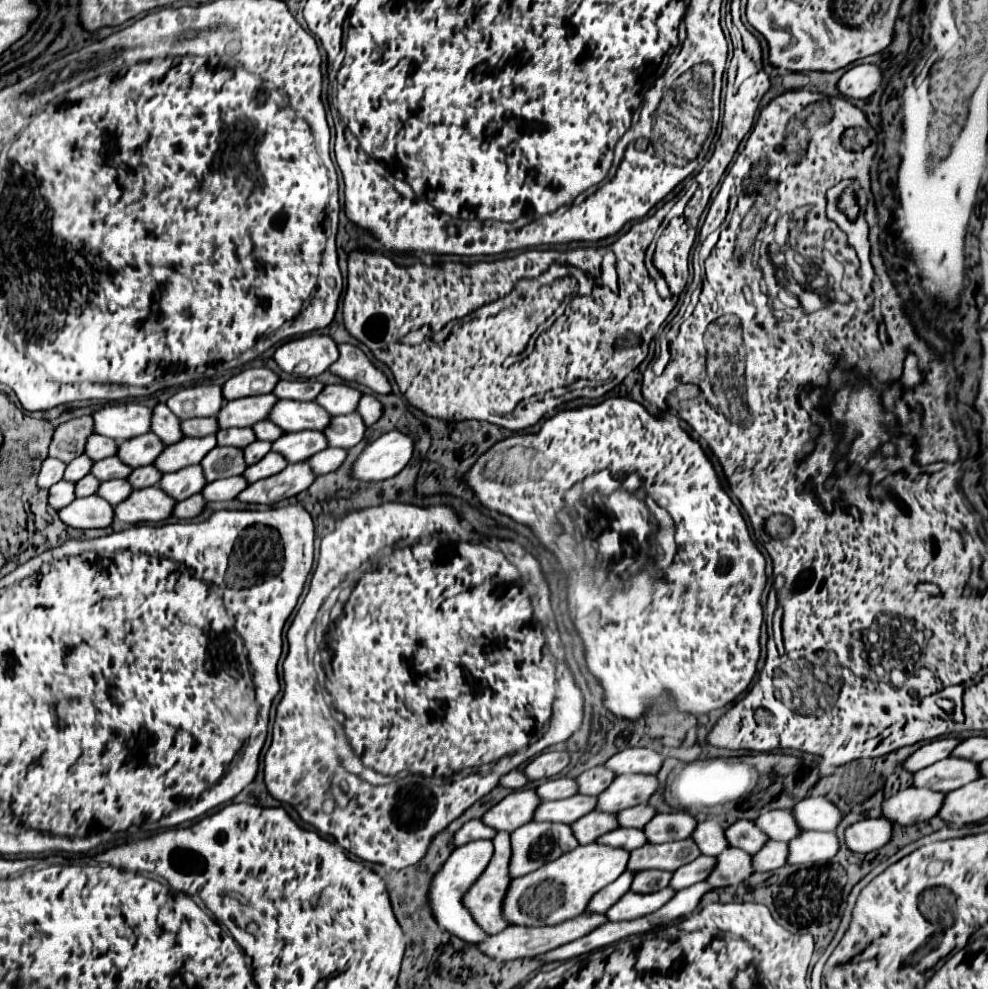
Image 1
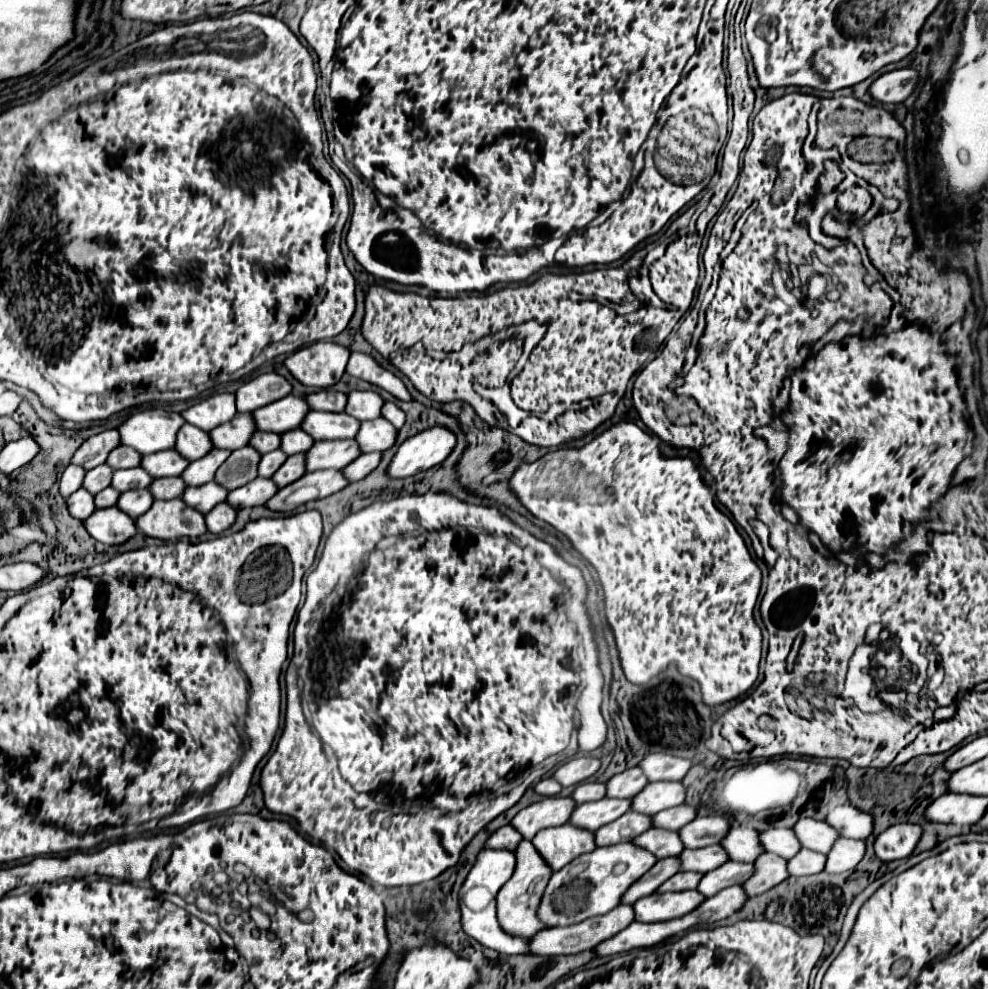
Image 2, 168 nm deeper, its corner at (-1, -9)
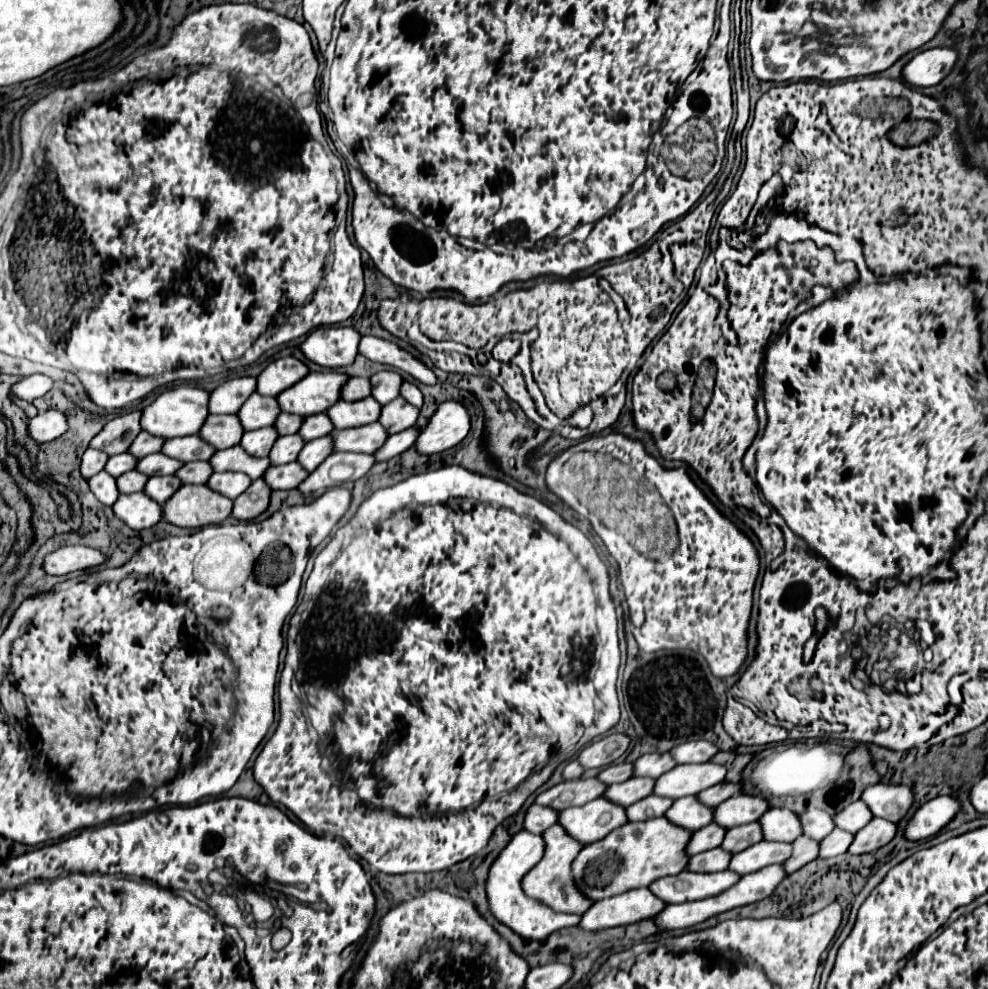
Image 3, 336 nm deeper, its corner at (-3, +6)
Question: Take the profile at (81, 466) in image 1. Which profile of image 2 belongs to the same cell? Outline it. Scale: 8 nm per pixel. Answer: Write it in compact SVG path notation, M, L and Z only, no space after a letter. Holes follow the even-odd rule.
M99 465L91 471L85 473L85 479L81 483L83 489L87 489L91 495L95 495L97 491L103 491L105 487L109 487L109 479L113 475L113 469L107 467L107 465Z

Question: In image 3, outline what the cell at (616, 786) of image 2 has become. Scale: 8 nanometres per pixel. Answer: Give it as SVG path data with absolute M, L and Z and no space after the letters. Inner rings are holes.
M669 752L665 754L645 754L635 762L635 776L655 776L659 778L663 772L669 772L673 766L677 766L677 762L673 760L673 756Z

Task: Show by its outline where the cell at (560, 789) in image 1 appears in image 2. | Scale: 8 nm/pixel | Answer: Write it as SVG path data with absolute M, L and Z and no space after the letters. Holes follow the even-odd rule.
M585 781L575 785L575 791L571 793L571 799L575 803L587 803L587 801L597 801L605 797L605 787L603 783L595 783L595 781Z

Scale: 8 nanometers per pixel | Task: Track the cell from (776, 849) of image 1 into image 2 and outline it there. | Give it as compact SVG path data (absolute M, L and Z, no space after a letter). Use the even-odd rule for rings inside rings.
M801 849L795 857L789 859L787 863L787 873L793 877L801 877L801 875L815 875L823 869L825 865L825 855L809 851L809 849Z

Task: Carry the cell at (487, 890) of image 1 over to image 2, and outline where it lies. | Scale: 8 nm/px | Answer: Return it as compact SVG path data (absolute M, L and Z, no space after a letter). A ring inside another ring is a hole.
M521 841L513 853L517 859L515 871L513 871L511 879L499 889L499 893L495 897L497 921L507 935L525 939L529 935L535 935L539 929L543 929L543 923L535 917L535 909L537 909L539 899L541 899L541 889L545 889L545 883L549 881L549 875L553 871L549 871L549 867L545 867L541 863L541 855L537 855L531 841Z

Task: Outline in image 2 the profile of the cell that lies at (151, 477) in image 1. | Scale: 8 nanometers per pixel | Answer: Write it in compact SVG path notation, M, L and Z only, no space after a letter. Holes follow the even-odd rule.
M161 477L153 479L149 485L149 491L155 499L177 499L181 497L181 491L185 489L185 483L181 477Z

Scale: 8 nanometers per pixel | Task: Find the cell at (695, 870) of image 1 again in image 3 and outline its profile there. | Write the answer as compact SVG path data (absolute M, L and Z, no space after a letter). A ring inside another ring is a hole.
M759 842L739 854L733 856L729 870L733 872L741 872L743 874L751 874L757 872L769 864L777 864L777 862L785 862L791 856L791 844L787 842Z

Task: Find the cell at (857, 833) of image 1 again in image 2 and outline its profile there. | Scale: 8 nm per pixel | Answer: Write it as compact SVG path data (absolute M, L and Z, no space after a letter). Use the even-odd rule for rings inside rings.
M909 823L891 825L875 837L873 849L881 861L903 859L903 857L909 857L913 853L919 837L921 837L919 825L909 825Z

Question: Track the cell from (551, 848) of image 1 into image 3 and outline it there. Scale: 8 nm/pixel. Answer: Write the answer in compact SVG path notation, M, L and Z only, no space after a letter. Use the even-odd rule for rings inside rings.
M597 798L583 806L563 810L559 822L563 828L567 828L567 832L571 832L571 836L583 840L583 844L591 844L627 824L627 814L623 806L605 798Z

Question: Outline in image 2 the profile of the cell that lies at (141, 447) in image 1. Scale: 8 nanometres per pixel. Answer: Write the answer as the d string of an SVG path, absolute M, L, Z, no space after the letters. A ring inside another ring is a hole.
M165 449L165 451L151 453L151 455L143 455L141 459L141 467L155 479L179 475L187 465L189 461L183 459L175 449Z

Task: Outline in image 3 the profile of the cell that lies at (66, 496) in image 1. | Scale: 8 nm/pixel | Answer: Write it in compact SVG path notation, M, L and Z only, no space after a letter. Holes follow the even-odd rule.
M99 472L93 478L89 478L89 486L91 486L91 492L97 496L97 500L107 506L113 506L115 500L119 498L117 480L107 472Z

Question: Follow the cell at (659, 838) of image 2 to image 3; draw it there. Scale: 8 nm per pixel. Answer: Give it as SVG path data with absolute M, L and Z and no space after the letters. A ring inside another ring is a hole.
M685 796L675 800L673 808L667 810L667 818L673 824L683 824L683 828L691 828L691 830L699 830L707 824L711 824L715 814L713 806L703 804L697 796Z

